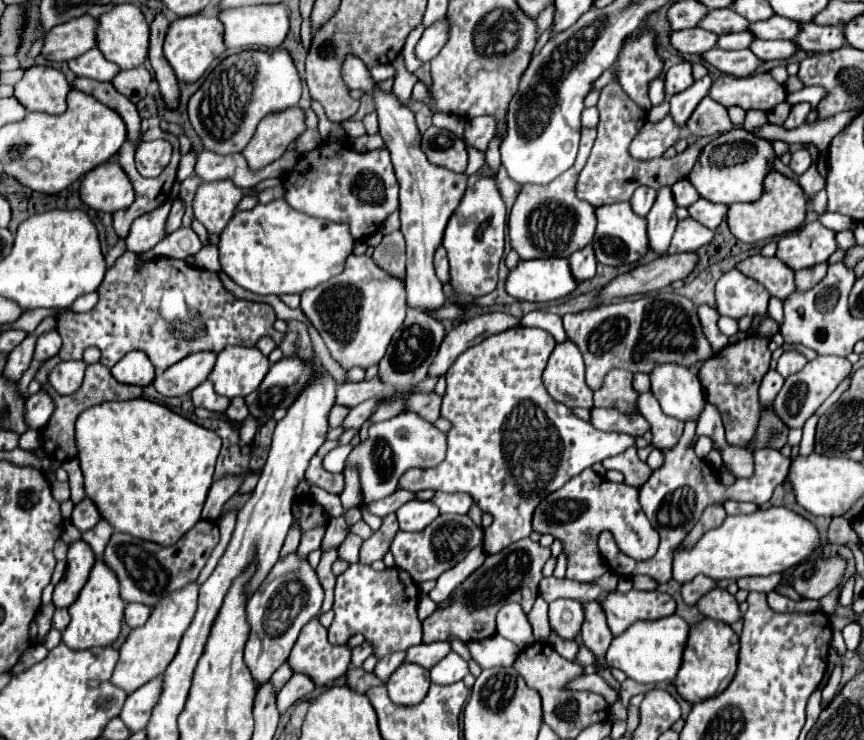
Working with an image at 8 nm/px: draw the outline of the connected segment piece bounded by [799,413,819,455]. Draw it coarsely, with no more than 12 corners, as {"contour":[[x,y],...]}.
{"contour":[[811,415],[803,425],[801,455],[813,451],[819,415]]}

